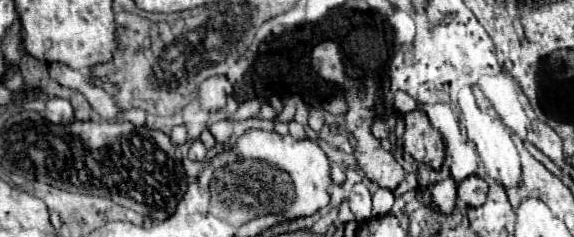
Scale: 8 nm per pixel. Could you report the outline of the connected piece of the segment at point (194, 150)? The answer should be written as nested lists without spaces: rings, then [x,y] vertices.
[[[199,138],[193,140],[189,148],[189,160],[205,160],[205,154],[207,154],[207,148],[203,146],[203,142]]]

